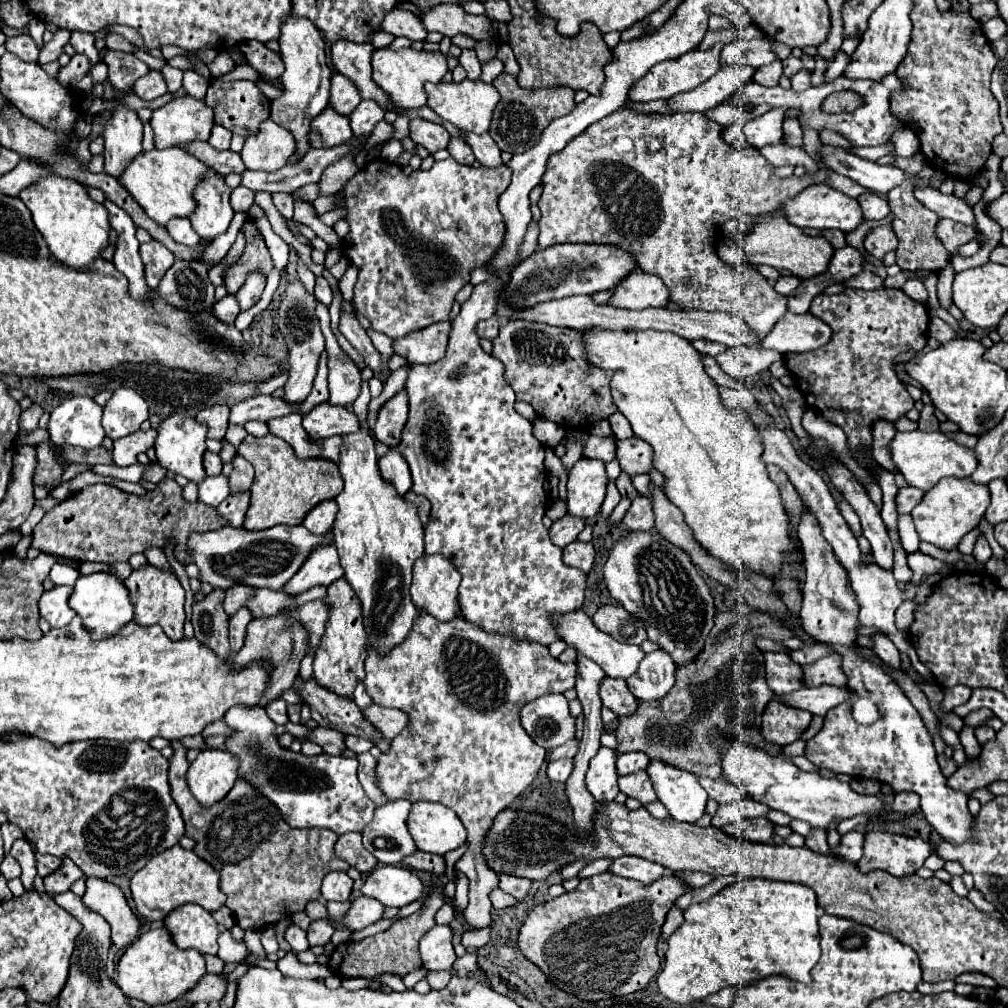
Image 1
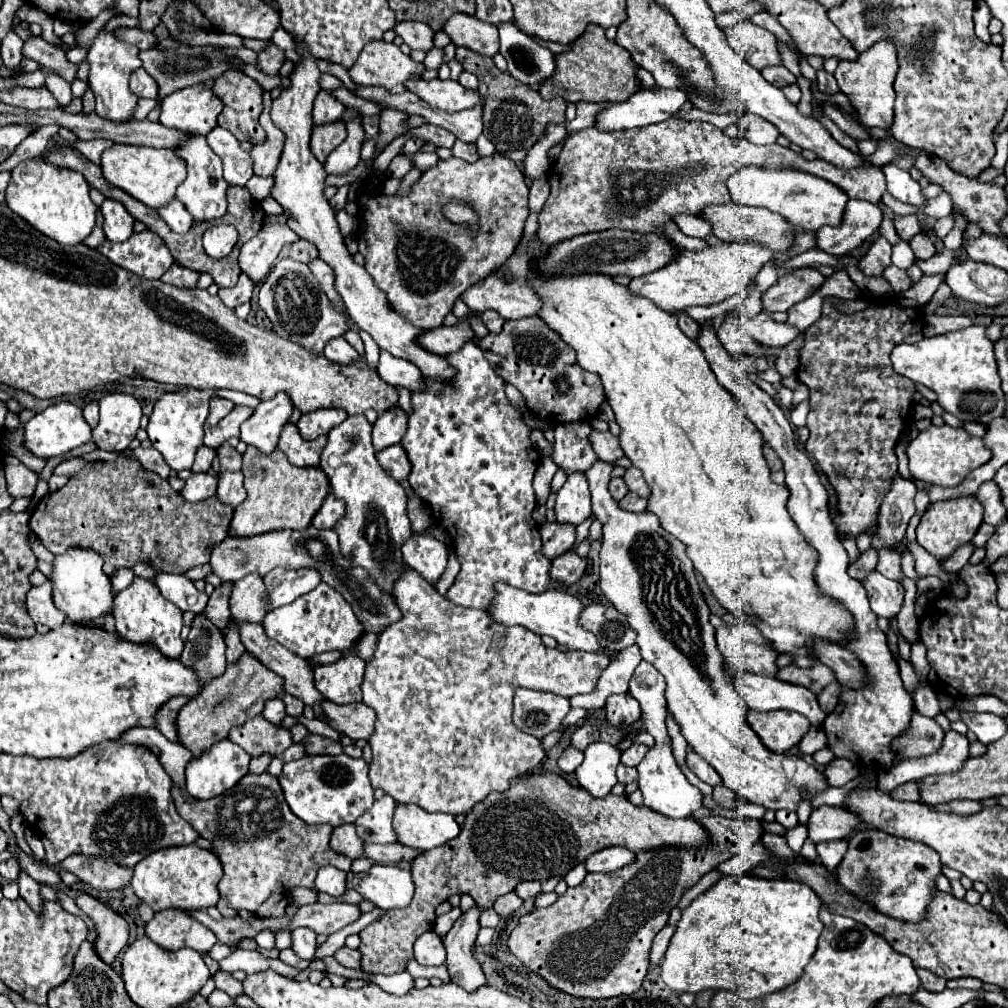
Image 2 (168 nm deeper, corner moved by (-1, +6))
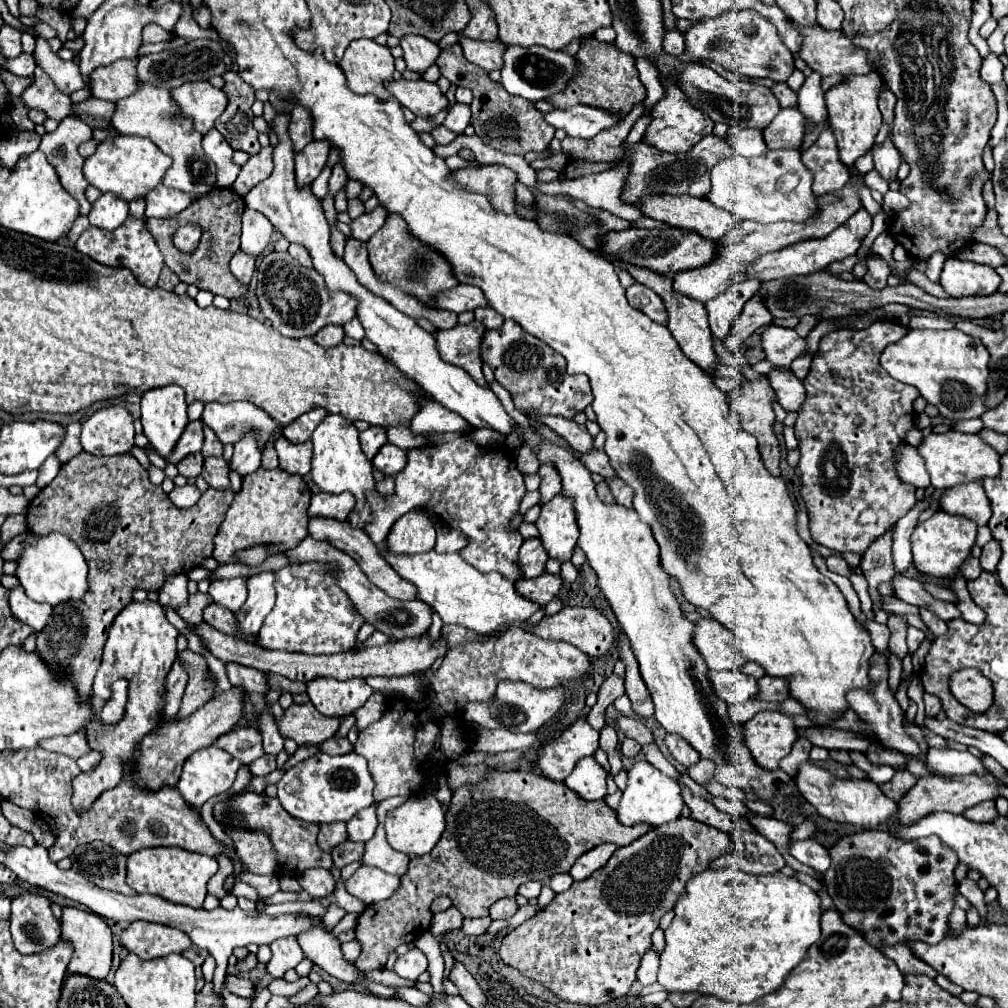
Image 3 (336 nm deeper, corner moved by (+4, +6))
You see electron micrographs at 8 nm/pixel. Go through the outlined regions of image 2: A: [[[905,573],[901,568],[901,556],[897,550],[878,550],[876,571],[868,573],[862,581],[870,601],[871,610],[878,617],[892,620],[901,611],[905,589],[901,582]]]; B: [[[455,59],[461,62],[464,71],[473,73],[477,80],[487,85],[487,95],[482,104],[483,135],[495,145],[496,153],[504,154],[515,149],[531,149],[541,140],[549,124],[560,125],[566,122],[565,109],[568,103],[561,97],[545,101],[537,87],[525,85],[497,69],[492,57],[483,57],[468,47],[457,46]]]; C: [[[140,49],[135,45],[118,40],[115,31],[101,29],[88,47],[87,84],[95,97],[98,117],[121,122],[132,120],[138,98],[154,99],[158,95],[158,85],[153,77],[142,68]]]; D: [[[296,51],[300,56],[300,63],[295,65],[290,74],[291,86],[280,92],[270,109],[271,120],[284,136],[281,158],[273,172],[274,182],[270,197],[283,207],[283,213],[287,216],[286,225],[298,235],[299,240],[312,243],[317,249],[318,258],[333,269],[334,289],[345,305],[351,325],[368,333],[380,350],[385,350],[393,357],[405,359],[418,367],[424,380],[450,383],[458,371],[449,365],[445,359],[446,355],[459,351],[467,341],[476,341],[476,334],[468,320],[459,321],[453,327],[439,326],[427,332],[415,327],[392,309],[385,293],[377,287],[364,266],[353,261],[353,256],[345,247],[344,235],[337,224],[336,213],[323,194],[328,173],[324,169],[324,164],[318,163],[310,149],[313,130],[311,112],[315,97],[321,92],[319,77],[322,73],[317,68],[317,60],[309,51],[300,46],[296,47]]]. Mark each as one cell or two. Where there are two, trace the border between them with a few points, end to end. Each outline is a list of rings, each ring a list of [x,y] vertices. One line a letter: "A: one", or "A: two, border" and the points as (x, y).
A: two, border (876, 570), (888, 577), (900, 583)
B: one
C: two, border (141, 68), (137, 68), (128, 78), (128, 88), (138, 97)
D: two, border (424, 332), (418, 337), (417, 341), (427, 350), (444, 357)

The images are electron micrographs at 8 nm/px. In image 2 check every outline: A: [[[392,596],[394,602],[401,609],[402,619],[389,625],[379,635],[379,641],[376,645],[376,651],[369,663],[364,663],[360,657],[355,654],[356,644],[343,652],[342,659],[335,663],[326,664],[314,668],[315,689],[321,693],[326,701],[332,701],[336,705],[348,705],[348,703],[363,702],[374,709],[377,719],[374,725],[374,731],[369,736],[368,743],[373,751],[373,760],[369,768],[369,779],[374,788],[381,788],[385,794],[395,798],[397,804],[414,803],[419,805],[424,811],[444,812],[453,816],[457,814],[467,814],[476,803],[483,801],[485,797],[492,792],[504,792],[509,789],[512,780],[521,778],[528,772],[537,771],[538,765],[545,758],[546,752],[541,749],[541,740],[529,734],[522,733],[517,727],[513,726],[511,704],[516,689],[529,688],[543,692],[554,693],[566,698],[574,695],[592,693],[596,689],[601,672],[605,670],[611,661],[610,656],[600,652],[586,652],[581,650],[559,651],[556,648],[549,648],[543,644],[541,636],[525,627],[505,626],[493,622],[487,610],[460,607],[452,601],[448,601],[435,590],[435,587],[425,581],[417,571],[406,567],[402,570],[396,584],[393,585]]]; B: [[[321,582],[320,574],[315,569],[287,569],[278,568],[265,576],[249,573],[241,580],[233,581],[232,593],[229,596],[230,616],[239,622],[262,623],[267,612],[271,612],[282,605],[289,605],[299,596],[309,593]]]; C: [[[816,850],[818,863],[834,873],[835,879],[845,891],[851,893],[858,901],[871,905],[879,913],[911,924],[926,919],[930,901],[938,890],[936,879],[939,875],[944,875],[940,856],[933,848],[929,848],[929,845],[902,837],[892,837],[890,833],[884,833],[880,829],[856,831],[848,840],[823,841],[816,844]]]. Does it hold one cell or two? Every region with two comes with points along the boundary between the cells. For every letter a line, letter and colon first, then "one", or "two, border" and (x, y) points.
A: two, border (366, 664), (361, 690), (362, 701)
B: two, border (262, 576), (265, 594), (268, 611)
C: two, border (848, 840), (847, 848), (836, 866), (834, 874)

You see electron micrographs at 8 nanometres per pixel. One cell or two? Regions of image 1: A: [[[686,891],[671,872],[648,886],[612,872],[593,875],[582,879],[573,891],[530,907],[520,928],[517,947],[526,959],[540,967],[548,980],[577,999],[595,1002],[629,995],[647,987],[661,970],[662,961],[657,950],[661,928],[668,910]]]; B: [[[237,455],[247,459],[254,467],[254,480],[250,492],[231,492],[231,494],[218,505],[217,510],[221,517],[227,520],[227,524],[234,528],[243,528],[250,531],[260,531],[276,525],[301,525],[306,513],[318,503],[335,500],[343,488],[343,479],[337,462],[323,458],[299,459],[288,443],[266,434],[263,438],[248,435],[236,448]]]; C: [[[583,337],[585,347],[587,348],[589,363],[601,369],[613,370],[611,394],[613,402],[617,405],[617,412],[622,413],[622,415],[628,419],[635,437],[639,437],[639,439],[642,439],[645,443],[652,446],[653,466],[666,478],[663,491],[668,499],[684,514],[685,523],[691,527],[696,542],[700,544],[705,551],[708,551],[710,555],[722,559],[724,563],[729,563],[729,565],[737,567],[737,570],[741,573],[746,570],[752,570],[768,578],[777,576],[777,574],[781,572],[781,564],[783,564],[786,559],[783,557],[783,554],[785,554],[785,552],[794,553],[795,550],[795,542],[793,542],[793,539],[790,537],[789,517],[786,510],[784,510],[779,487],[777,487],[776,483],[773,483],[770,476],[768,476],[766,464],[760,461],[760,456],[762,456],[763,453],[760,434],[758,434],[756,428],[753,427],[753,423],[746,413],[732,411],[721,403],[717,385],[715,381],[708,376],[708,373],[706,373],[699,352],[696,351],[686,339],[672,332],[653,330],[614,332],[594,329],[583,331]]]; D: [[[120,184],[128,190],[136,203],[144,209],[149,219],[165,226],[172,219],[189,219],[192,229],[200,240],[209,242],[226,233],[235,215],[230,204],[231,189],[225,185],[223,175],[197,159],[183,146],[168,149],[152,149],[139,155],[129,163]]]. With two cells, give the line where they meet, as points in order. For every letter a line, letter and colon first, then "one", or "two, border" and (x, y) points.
A: one
B: two, border (250, 492), (250, 501), (245, 512), (243, 527)
C: one
D: two, border (216, 174), (208, 174), (192, 192), (192, 198), (196, 205), (189, 218)

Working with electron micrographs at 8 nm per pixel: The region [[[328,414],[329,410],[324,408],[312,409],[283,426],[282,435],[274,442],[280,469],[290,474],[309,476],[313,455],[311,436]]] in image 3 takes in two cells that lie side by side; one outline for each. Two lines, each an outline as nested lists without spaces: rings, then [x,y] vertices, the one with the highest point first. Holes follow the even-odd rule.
[[[324,408],[312,409],[308,413],[298,417],[292,423],[283,426],[282,435],[290,441],[290,443],[305,443],[311,440],[312,433],[316,427],[324,421],[324,418],[329,414],[329,410]]]
[[[281,435],[275,442],[274,447],[278,453],[280,469],[290,474],[309,476],[311,471],[311,458],[313,455],[313,443],[311,440],[305,443],[290,443],[284,435]]]

